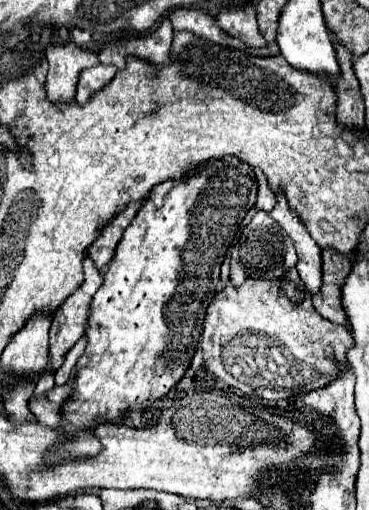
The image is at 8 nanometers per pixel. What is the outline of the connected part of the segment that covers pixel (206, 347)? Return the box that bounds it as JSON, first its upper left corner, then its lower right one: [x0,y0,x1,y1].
[202,278,352,400]

